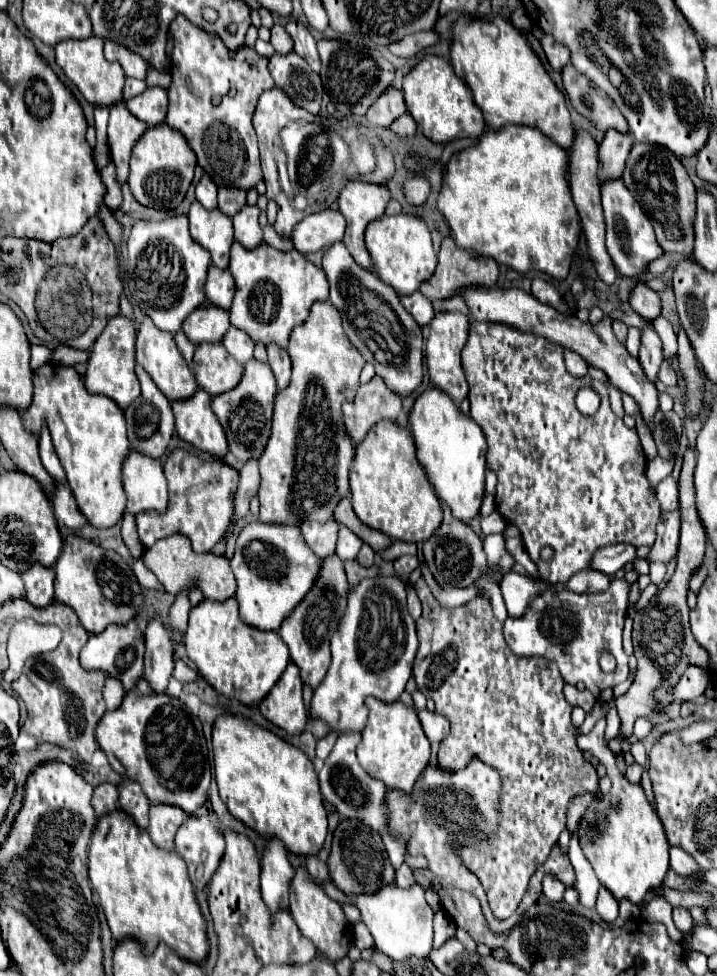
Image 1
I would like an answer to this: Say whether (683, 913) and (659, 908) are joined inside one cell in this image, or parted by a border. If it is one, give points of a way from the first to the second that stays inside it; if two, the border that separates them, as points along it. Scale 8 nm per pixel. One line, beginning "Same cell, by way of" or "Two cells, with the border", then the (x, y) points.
Two cells, with the border (674, 908), (673, 922), (675, 922), (675, 926), (677, 926), (677, 928), (684, 933)

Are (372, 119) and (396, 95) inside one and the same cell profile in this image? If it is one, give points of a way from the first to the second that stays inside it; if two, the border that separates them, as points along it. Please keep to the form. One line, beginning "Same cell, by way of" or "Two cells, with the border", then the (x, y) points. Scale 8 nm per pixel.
Same cell, by way of (384, 102)

